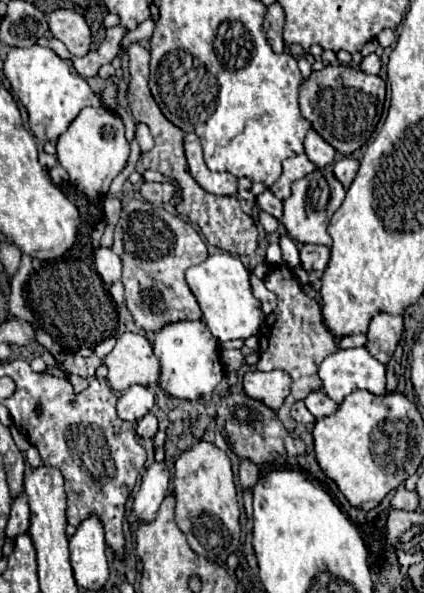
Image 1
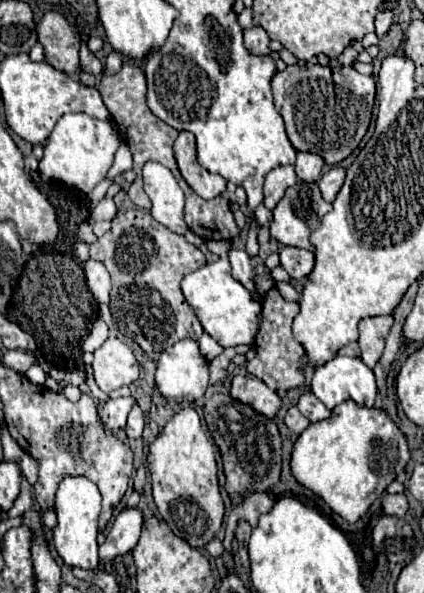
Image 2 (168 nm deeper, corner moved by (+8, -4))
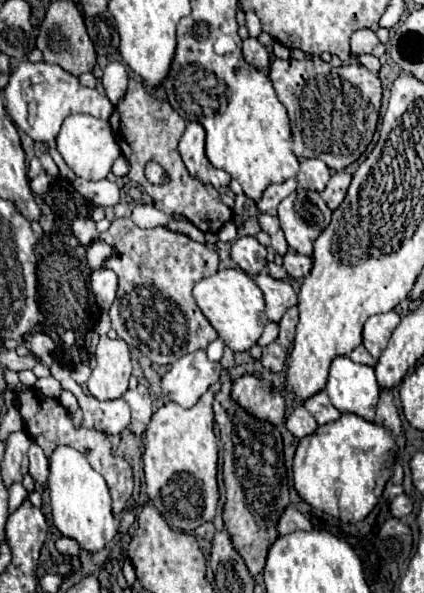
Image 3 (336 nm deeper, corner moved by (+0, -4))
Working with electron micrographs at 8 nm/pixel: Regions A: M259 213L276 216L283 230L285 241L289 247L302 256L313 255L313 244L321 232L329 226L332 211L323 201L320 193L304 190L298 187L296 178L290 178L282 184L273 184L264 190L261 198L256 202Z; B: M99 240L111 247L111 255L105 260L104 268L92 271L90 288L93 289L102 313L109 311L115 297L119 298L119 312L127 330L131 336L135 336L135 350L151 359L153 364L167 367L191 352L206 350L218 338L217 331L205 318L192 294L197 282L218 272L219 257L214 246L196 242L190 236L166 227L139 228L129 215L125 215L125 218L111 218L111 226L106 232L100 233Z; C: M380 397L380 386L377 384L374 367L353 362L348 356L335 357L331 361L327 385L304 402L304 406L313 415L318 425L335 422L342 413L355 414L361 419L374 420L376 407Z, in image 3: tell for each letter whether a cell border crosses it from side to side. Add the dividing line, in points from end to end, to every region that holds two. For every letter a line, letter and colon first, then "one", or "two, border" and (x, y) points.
A: two, border (298, 187), (291, 191), (277, 205), (276, 215)
B: two, border (104, 267), (108, 267), (117, 276), (116, 296)
C: two, border (324, 391), (330, 402), (341, 413)

